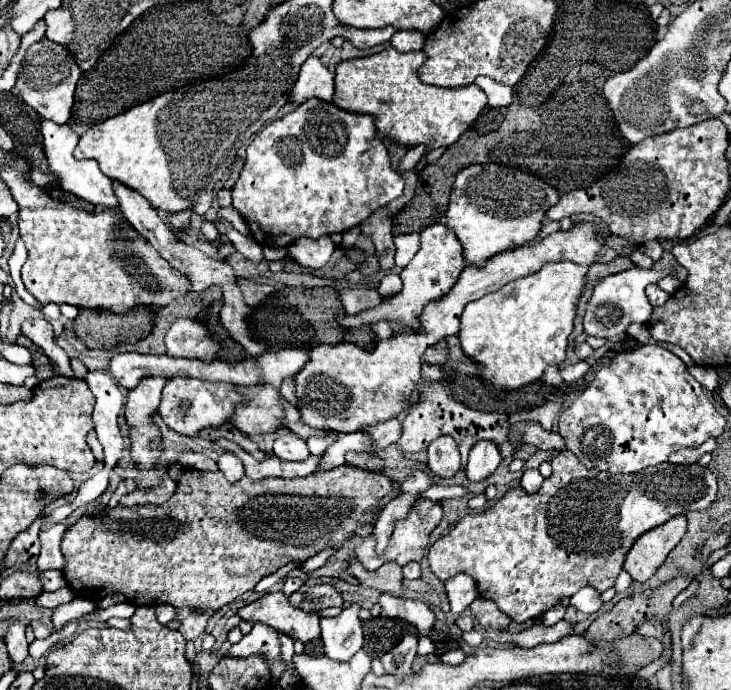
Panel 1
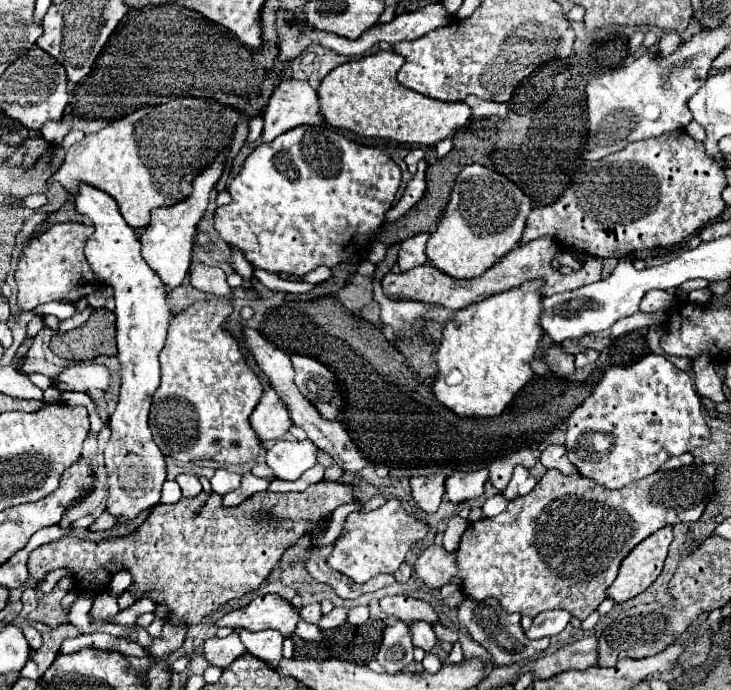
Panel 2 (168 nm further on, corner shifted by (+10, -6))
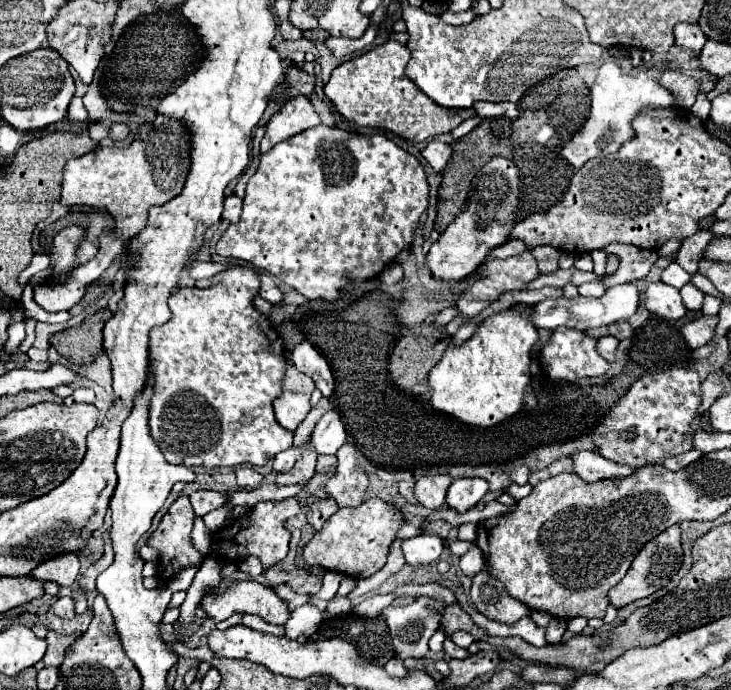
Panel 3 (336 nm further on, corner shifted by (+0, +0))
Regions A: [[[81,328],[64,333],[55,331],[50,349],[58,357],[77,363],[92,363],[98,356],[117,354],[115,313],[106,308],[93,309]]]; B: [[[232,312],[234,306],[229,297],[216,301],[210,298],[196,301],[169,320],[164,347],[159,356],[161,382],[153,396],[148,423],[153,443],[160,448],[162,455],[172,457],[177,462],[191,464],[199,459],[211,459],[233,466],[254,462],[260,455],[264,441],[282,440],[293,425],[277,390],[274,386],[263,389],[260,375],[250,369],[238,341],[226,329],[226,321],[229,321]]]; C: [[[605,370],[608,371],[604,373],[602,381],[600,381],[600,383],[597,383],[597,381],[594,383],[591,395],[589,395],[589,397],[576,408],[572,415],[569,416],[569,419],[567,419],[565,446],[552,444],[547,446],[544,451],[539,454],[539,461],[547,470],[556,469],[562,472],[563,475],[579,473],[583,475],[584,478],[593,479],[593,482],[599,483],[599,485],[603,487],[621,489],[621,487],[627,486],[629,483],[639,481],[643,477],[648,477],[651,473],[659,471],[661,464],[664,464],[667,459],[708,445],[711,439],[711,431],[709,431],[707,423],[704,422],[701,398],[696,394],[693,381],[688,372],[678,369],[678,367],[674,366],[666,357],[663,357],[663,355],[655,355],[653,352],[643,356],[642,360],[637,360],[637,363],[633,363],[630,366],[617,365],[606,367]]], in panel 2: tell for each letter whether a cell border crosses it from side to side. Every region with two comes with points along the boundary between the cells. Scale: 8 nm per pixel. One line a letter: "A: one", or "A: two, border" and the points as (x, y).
A: one
B: two, border (264, 390), (249, 417), (250, 426), (263, 441)
C: two, border (565, 446), (564, 450), (567, 458), (579, 472)

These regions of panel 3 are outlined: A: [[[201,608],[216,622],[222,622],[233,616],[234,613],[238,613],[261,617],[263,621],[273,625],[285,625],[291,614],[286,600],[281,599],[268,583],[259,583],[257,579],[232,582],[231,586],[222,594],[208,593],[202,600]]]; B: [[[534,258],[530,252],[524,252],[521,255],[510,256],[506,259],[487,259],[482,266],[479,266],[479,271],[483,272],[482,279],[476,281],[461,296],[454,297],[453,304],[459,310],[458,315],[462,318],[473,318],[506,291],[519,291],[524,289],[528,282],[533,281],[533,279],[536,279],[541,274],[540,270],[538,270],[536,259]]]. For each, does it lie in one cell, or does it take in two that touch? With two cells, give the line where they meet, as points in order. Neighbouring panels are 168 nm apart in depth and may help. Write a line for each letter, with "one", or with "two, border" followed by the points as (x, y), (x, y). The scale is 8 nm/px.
A: one
B: one

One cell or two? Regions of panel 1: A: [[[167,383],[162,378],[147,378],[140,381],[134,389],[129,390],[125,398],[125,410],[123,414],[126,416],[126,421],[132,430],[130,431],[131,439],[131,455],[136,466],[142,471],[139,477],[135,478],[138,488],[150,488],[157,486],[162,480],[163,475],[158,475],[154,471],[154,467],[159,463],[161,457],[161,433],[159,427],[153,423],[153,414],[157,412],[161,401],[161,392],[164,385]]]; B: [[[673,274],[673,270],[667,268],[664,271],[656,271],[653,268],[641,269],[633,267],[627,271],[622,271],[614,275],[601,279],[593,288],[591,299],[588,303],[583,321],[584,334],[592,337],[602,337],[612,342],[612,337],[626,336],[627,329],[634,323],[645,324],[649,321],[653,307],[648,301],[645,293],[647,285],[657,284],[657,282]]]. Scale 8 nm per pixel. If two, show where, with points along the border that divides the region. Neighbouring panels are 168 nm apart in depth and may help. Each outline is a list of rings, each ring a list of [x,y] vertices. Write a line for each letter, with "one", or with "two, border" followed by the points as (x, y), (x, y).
A: one
B: one

